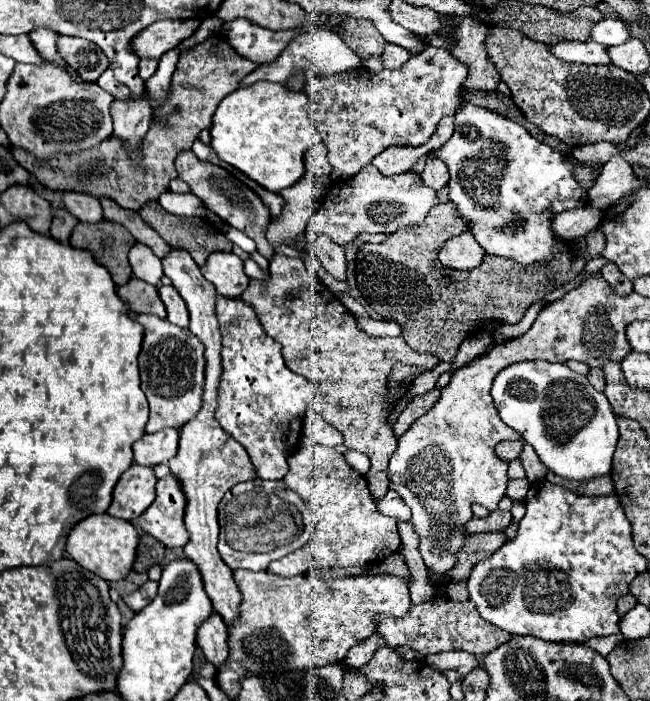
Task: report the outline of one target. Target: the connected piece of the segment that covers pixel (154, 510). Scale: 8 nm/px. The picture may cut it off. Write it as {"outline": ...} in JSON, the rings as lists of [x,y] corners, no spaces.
{"outline":[[[165,476],[157,480],[157,498],[155,502],[137,518],[137,524],[157,538],[167,548],[181,548],[187,540],[187,532],[183,526],[185,498],[181,496],[181,488],[177,488],[177,480]]]}

